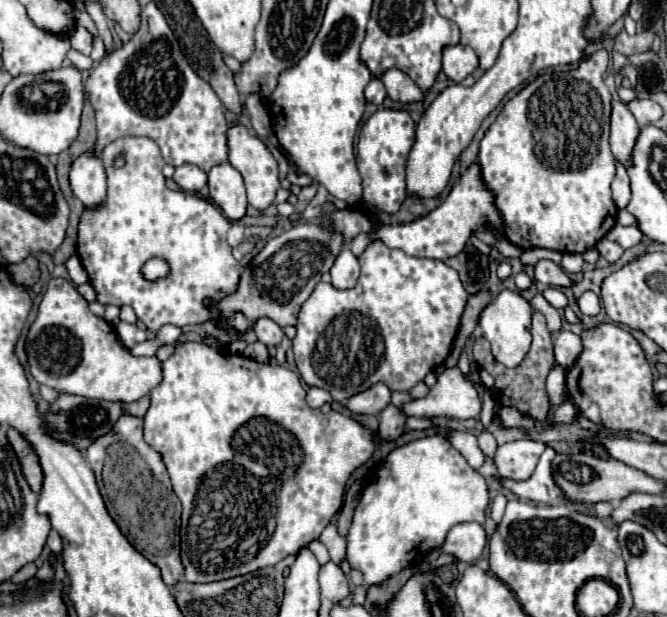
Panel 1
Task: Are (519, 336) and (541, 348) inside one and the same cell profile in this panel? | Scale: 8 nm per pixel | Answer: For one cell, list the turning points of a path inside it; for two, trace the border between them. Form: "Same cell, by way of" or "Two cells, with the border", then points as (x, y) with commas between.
Two cells, with the border (516, 366), (519, 366), (519, 364), (521, 364), (521, 362), (525, 359), (525, 356), (529, 353), (532, 344), (531, 328), (533, 312)

